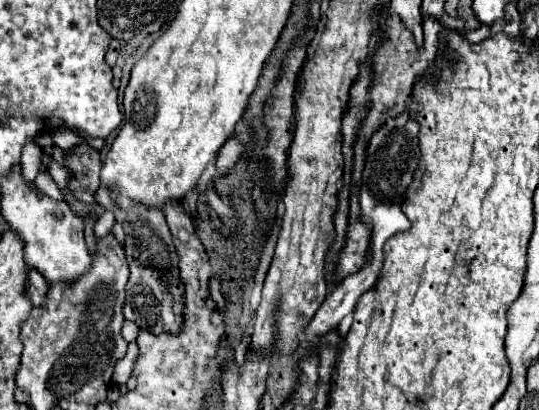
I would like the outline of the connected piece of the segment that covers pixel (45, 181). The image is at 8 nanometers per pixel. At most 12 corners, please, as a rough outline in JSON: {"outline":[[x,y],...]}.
{"outline":[[49,173],[33,181],[39,191],[53,199],[63,199],[59,187]]}

